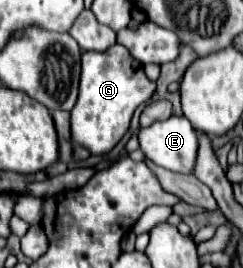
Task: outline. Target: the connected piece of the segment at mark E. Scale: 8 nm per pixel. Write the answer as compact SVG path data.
M170 116L168 120L154 122L148 128L140 128L140 150L156 164L172 172L180 174L192 174L196 156L198 156L198 132L194 130L192 122L186 116Z

